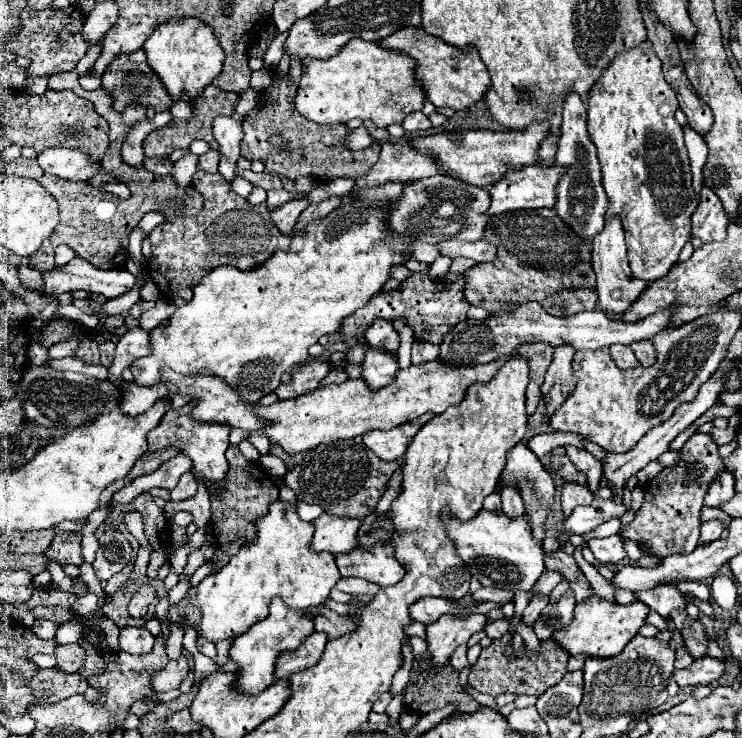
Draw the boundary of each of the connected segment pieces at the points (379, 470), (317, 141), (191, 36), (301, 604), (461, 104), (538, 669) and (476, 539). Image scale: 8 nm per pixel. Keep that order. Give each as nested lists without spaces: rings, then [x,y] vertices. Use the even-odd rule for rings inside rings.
[[[340,440],[332,444],[320,444],[304,454],[304,462],[294,466],[284,482],[306,504],[318,504],[326,514],[366,518],[376,510],[376,502],[386,490],[386,482],[394,472],[394,462],[380,460],[360,440]]]
[[[288,76],[282,78],[280,82],[274,80],[272,86],[262,92],[254,110],[250,110],[248,116],[244,118],[244,138],[240,144],[243,157],[250,161],[260,160],[270,172],[282,174],[290,180],[294,180],[298,176],[312,176],[312,178],[320,178],[320,180],[356,178],[356,176],[362,176],[364,172],[368,172],[368,168],[372,168],[372,164],[376,164],[376,160],[380,156],[378,142],[364,148],[364,152],[348,150],[344,146],[344,136],[348,134],[348,128],[344,124],[322,126],[322,124],[310,122],[308,118],[298,118],[298,112],[294,108],[294,96],[296,96],[296,86],[288,80]],[[270,134],[282,134],[286,140],[288,152],[284,152],[284,154],[278,152],[278,148],[274,148],[268,142]]]
[[[184,16],[184,20],[168,20],[160,24],[154,30],[154,34],[146,40],[144,50],[148,54],[148,64],[160,76],[168,94],[174,100],[180,98],[182,92],[186,92],[194,100],[196,96],[200,96],[202,88],[208,86],[212,78],[216,78],[222,72],[224,52],[216,36],[212,36],[212,28],[200,24],[200,20],[196,20],[194,16]]]
[[[274,502],[270,504],[270,512],[260,518],[256,526],[256,542],[244,544],[222,570],[206,576],[198,586],[190,586],[186,598],[170,606],[168,620],[172,624],[180,628],[190,624],[196,628],[198,638],[216,644],[220,640],[232,640],[258,620],[264,620],[274,596],[280,596],[288,608],[304,610],[320,606],[328,598],[330,590],[340,580],[340,572],[330,552],[310,552],[308,544],[314,534],[314,524],[302,522],[296,514],[296,506]]]
[[[422,26],[400,28],[392,36],[386,36],[380,42],[380,46],[414,58],[416,80],[420,82],[420,86],[426,94],[426,100],[430,100],[436,108],[440,108],[440,106],[450,106],[454,110],[468,108],[470,104],[478,102],[484,96],[484,92],[490,88],[490,76],[486,72],[486,66],[484,66],[480,54],[474,48],[468,54],[464,54],[458,48],[446,44],[444,40],[440,40],[432,34],[426,34]]]
[[[506,634],[498,640],[492,640],[492,644],[488,648],[482,648],[482,654],[480,654],[476,666],[472,666],[472,670],[468,674],[470,686],[474,686],[478,692],[490,694],[490,696],[498,696],[504,692],[540,696],[550,686],[558,684],[558,680],[562,680],[562,676],[566,674],[568,654],[562,648],[558,648],[552,640],[544,640],[540,652],[524,650],[520,656],[516,656],[510,650],[510,642],[512,642],[512,636]]]
[[[480,510],[476,518],[460,524],[450,520],[448,534],[456,544],[456,552],[470,566],[474,578],[480,580],[482,586],[504,588],[504,590],[530,590],[540,574],[544,572],[542,548],[532,538],[530,526],[524,518],[510,520],[504,514],[492,514],[488,510]]]

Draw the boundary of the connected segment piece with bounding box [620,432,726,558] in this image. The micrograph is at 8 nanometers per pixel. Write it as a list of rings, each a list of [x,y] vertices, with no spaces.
[[[696,432],[678,454],[678,462],[674,466],[664,468],[652,480],[652,486],[644,494],[642,508],[620,533],[624,540],[634,540],[642,544],[644,552],[654,554],[658,558],[666,558],[672,554],[688,554],[696,550],[700,538],[702,500],[708,492],[708,484],[712,484],[712,480],[716,480],[716,476],[726,470],[718,454],[718,446],[710,438],[710,434]]]

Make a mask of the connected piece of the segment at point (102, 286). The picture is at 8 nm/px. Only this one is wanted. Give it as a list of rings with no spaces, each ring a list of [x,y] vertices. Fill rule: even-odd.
[[[74,258],[64,266],[56,266],[50,272],[42,274],[44,292],[70,292],[70,290],[86,290],[96,292],[106,298],[116,298],[130,290],[136,282],[128,270],[98,270],[90,262],[82,258]]]

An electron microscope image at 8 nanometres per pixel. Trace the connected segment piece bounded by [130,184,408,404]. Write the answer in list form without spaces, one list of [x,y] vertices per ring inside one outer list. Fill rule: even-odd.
[[[384,184],[368,190],[354,190],[358,196],[352,204],[336,208],[322,220],[314,220],[304,232],[292,236],[288,252],[276,250],[274,256],[256,270],[240,272],[232,266],[212,270],[194,288],[190,304],[176,308],[168,326],[158,326],[150,332],[150,356],[130,366],[134,382],[140,386],[154,386],[162,380],[162,368],[170,368],[184,376],[210,370],[214,376],[226,380],[226,384],[240,394],[242,402],[258,404],[262,396],[280,386],[280,376],[284,372],[306,362],[308,348],[316,344],[320,336],[336,332],[346,316],[364,308],[364,304],[382,290],[392,264],[402,264],[408,246],[388,236],[384,214],[388,202],[402,192],[402,186],[404,184]],[[380,238],[386,240],[386,244],[376,244]]]

